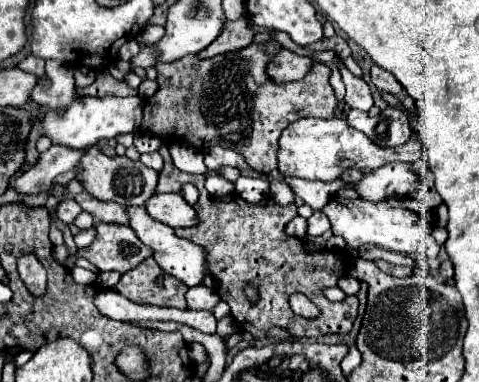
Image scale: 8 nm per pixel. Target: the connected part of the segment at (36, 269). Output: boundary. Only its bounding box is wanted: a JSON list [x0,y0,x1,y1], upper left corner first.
[18,254,46,297]

